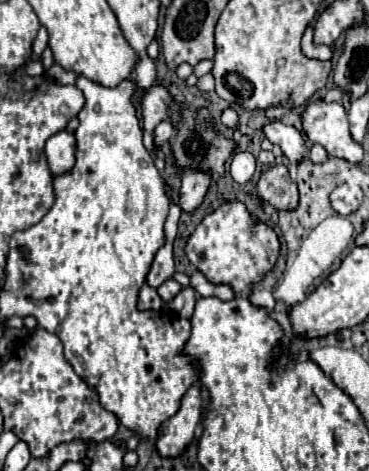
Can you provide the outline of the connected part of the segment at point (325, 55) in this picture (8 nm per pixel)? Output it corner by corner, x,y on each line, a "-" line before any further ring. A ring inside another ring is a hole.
307,27
305,35
303,35
303,41
301,41
301,49
307,57
315,57
315,59
331,59
333,53
331,53
331,47
327,45
321,45
321,43
313,43
313,29

